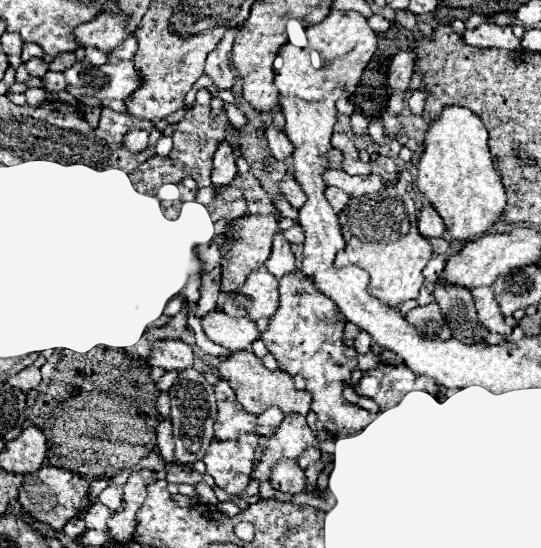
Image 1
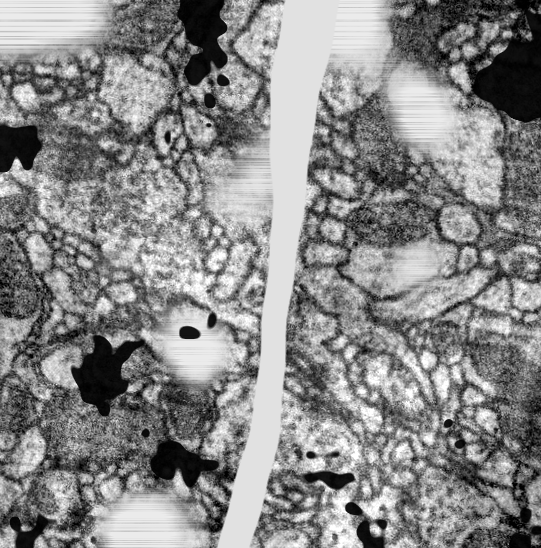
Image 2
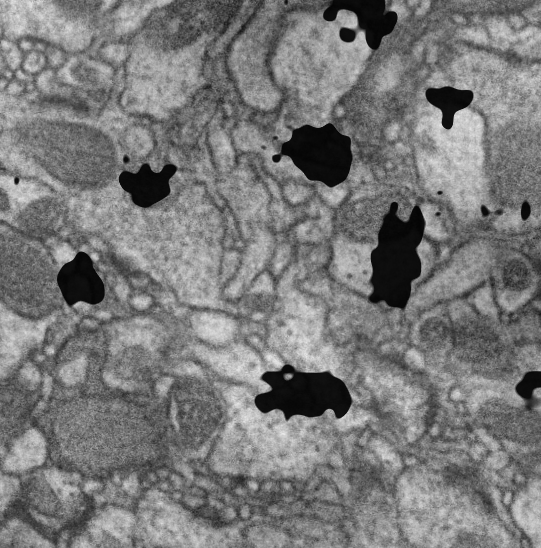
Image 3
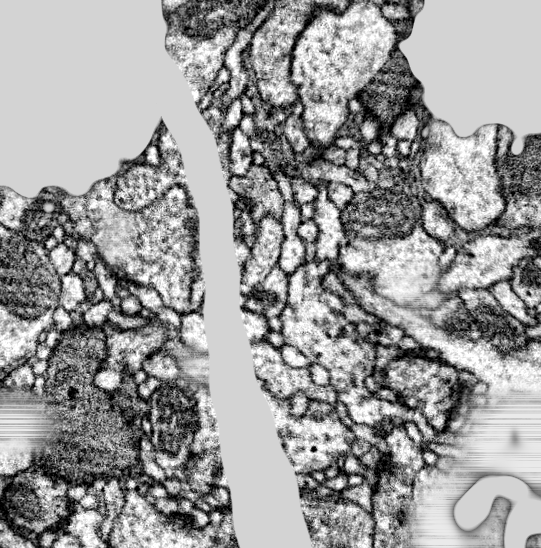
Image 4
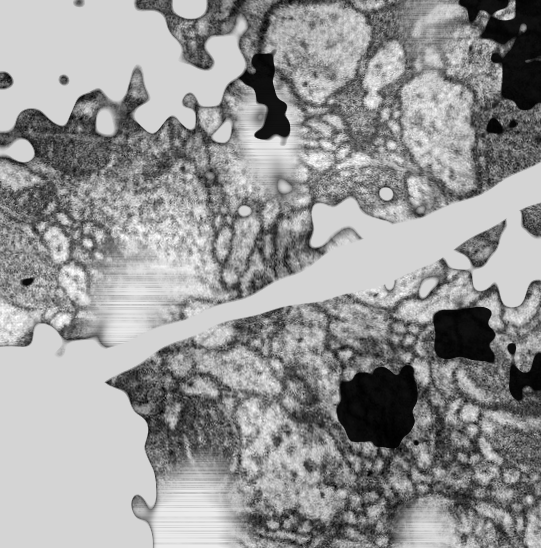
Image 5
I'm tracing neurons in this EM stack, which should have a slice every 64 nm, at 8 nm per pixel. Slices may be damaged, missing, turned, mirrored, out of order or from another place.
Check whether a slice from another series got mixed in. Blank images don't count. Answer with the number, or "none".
none

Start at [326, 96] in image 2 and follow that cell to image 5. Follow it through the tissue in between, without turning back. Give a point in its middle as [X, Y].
[316, 46]

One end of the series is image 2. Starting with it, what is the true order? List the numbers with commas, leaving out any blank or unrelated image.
2, 5, 3, 4, 1

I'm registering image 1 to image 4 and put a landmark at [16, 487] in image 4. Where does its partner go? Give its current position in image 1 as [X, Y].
[32, 483]

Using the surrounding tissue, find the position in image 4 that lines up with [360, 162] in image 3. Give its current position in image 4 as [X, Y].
[366, 160]

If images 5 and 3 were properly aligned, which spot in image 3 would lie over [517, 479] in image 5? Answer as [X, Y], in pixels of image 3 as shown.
[506, 454]

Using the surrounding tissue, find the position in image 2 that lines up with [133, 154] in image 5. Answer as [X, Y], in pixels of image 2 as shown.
[119, 167]

